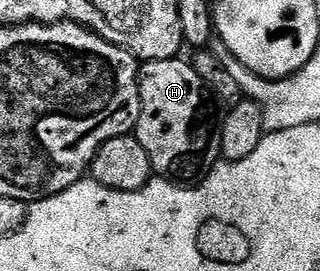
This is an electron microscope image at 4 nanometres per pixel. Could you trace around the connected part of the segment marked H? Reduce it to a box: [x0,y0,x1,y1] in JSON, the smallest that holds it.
[135,60,205,182]

